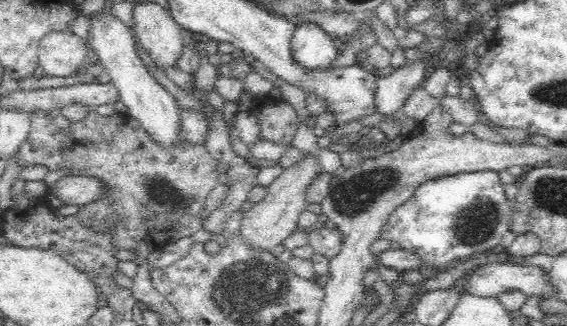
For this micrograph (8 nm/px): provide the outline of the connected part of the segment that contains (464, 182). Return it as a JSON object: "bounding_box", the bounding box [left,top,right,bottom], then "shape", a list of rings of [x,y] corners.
{"bounding_box":[380,170,511,276],"shape":[[[479,170],[435,178],[419,186],[407,202],[400,204],[393,214],[389,215],[380,238],[390,243],[397,242],[402,250],[417,255],[421,261],[420,271],[424,271],[427,276],[434,276],[449,270],[455,260],[462,262],[469,260],[476,253],[498,250],[502,239],[509,231],[511,231],[511,203],[505,195],[503,182],[497,172]]]}

